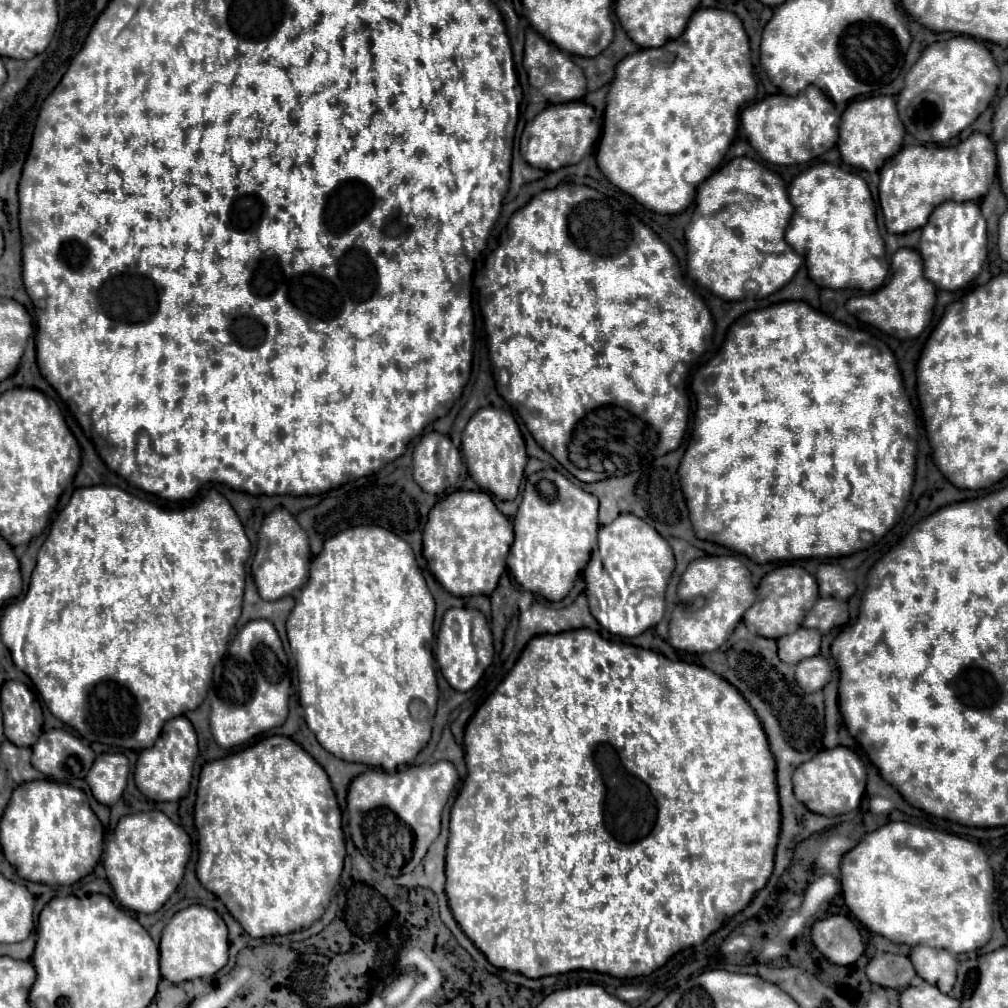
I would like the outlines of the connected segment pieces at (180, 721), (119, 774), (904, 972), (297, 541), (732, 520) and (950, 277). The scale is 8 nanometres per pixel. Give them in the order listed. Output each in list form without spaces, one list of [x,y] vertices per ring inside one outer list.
[[[178,715],[174,719],[170,719],[158,741],[154,743],[154,747],[144,749],[138,755],[136,761],[136,771],[134,771],[134,781],[136,787],[152,801],[178,801],[182,799],[188,789],[190,789],[190,781],[192,781],[192,767],[194,761],[198,757],[198,743],[196,743],[196,731],[192,727],[192,723],[184,717]]]
[[[102,753],[96,757],[96,763],[92,765],[90,779],[86,777],[92,795],[102,803],[102,805],[114,805],[128,781],[130,773],[130,763],[126,755],[122,753]]]
[[[878,953],[870,959],[866,967],[866,975],[870,981],[882,985],[882,987],[894,987],[902,989],[910,985],[916,971],[908,957],[894,955],[894,953]]]
[[[274,509],[258,531],[258,549],[252,561],[252,573],[258,587],[258,593],[266,601],[276,601],[286,595],[292,595],[296,589],[302,589],[308,581],[308,563],[310,563],[310,547],[308,535],[298,525],[298,521],[284,509]]]
[[[784,301],[766,309],[754,309],[742,315],[728,329],[726,343],[720,349],[720,353],[708,365],[696,371],[692,391],[698,403],[694,415],[694,431],[686,453],[680,461],[678,475],[688,503],[692,527],[698,539],[706,539],[732,551],[738,551],[750,557],[754,563],[810,558],[818,558],[824,563],[833,562],[840,557],[866,549],[866,543],[860,541],[862,531],[870,531],[874,537],[884,537],[888,529],[904,513],[914,483],[918,431],[914,425],[910,399],[904,391],[896,357],[890,351],[890,347],[878,337],[866,331],[850,329],[840,321],[834,321],[828,315],[812,309],[804,301]]]
[[[942,203],[932,211],[928,223],[922,227],[918,251],[924,259],[924,277],[944,291],[958,291],[966,287],[982,269],[988,255],[987,241],[987,223],[978,203]]]

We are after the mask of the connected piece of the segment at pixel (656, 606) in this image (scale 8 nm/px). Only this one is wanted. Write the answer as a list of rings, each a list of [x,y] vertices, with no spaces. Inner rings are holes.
[[[626,513],[626,515],[618,515],[610,524],[599,523],[596,543],[592,545],[590,559],[576,580],[580,577],[585,579],[590,611],[606,631],[620,635],[620,637],[638,637],[640,633],[650,629],[650,625],[658,625],[662,621],[664,591],[668,587],[668,579],[672,571],[674,571],[674,555],[672,555],[668,541],[642,519]]]

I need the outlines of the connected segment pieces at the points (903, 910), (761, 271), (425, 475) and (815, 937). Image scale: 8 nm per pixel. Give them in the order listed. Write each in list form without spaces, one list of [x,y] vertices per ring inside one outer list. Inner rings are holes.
[[[894,821],[868,833],[854,849],[842,857],[842,893],[844,901],[856,919],[870,931],[882,937],[906,943],[928,943],[930,947],[944,947],[958,955],[984,947],[992,935],[992,893],[994,873],[986,853],[952,833],[924,829],[912,823]]]
[[[750,157],[732,159],[698,187],[696,209],[692,213],[692,221],[684,231],[688,247],[688,277],[726,301],[742,301],[746,297],[746,285],[750,281],[756,285],[756,299],[764,299],[776,293],[796,275],[804,263],[804,257],[794,251],[784,239],[792,211],[794,207],[788,201],[786,183],[778,173],[766,169],[762,163]]]
[[[436,431],[426,435],[422,435],[414,449],[412,475],[426,493],[440,495],[458,481],[462,468],[461,457],[459,450],[448,436]],[[446,479],[448,479],[448,487],[446,487]]]
[[[832,915],[812,927],[812,941],[818,951],[836,965],[852,965],[862,955],[858,927],[842,915]]]

